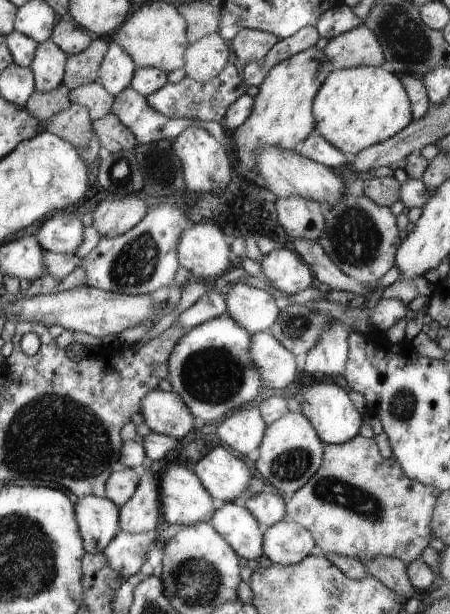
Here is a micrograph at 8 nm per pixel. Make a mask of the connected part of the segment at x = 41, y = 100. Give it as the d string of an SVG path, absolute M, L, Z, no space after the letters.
M64 84L49 92L39 92L35 89L25 107L30 114L46 123L53 115L60 114L62 110L74 104L70 99L70 92Z

